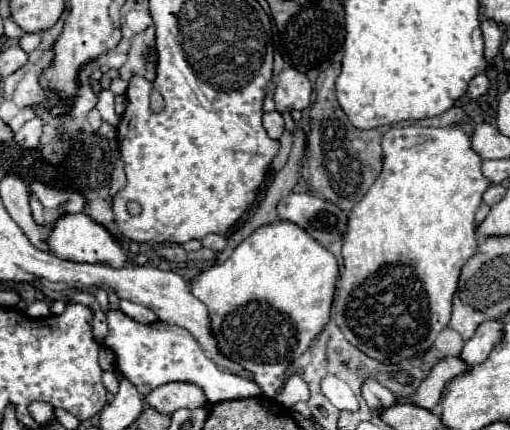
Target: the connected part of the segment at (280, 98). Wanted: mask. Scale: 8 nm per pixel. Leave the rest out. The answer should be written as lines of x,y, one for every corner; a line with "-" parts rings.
285,68
277,76
275,86
275,110
287,112
287,110
305,110
311,102
311,82
305,74
301,74
295,68

